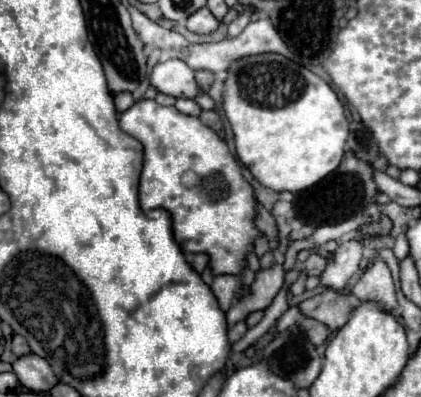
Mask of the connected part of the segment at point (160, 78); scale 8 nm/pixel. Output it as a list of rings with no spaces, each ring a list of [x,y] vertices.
[[[178,58],[158,62],[150,72],[150,84],[174,98],[194,98],[200,94],[200,88],[194,80],[194,70]]]

